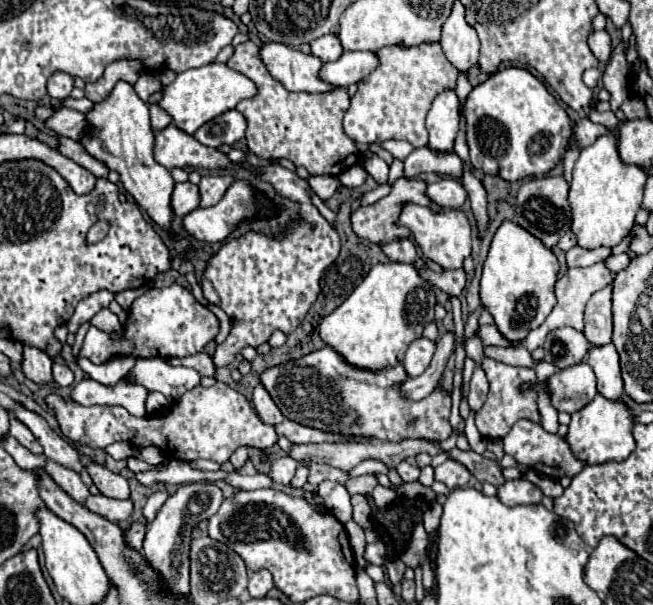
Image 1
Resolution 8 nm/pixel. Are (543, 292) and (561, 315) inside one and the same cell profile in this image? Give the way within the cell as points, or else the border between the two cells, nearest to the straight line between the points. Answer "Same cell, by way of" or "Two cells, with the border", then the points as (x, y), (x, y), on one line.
Two cells, with the border (521, 345), (532, 330), (539, 328), (546, 321), (554, 306), (556, 306), (557, 298), (554, 290), (559, 277)

